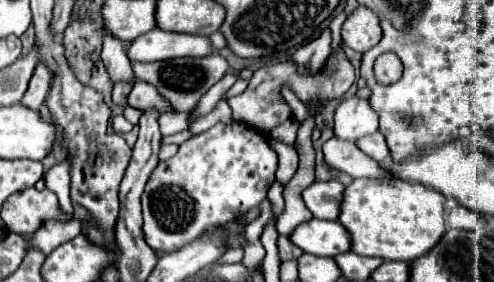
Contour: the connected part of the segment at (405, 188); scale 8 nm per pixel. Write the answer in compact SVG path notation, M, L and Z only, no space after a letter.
M357 178L343 190L343 210L337 220L345 226L345 230L349 230L351 250L355 254L411 262L427 254L445 232L443 194L417 182Z

